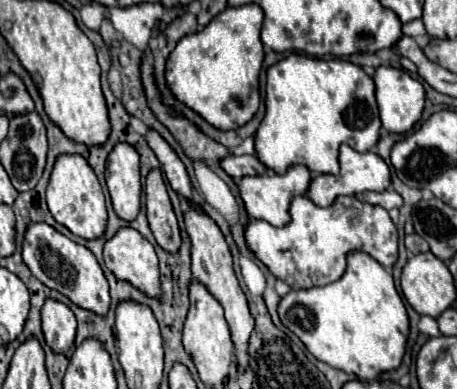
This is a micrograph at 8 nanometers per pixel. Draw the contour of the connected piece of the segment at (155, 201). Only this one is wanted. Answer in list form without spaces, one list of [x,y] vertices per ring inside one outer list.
[[[152,168],[146,176],[146,214],[156,242],[174,254],[180,248],[180,230],[158,168]]]

